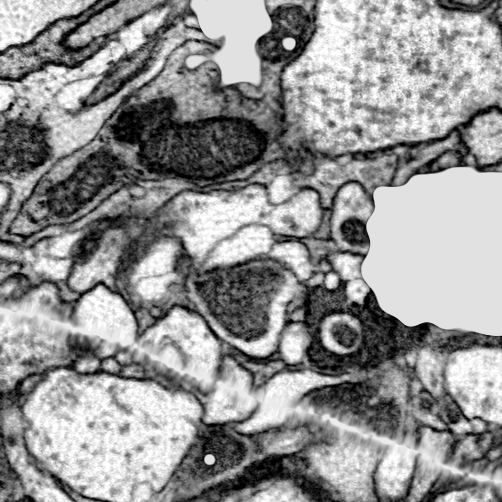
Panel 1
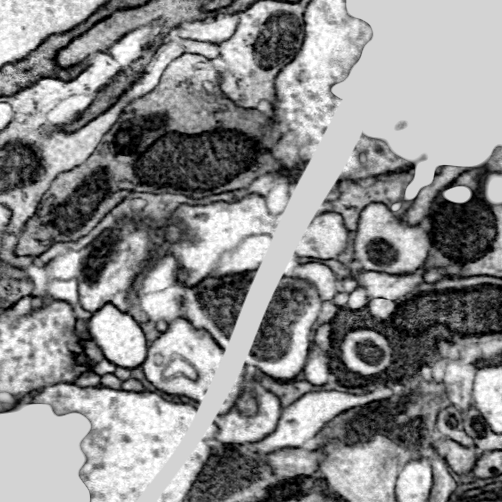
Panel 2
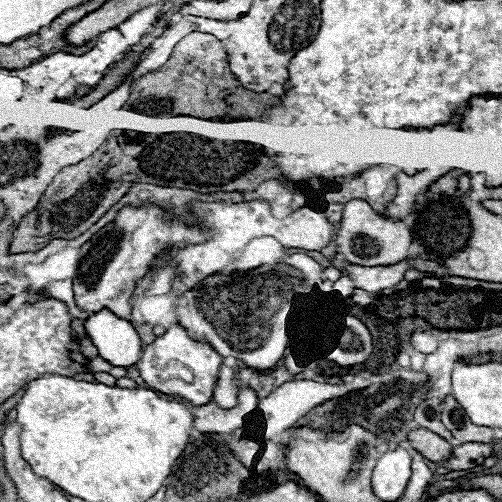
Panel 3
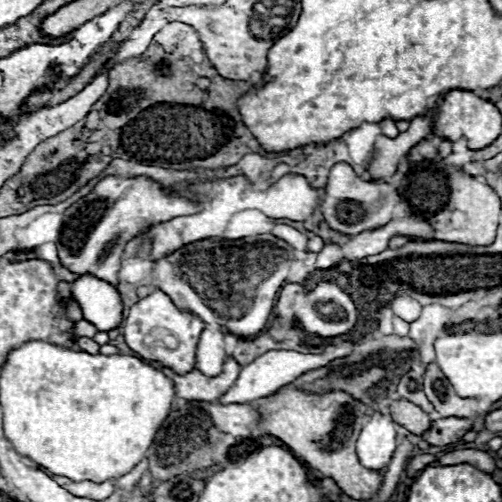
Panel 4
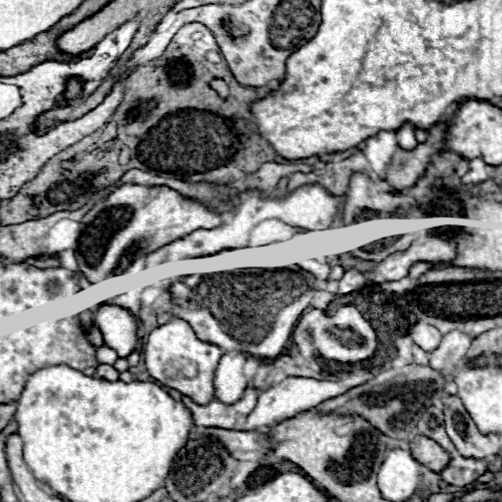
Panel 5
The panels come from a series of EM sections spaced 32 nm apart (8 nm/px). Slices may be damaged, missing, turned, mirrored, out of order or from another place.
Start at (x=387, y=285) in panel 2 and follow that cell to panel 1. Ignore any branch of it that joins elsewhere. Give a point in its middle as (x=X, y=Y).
(x=351, y=266)

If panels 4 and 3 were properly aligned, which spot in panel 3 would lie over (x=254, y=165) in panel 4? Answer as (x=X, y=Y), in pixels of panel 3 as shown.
(x=272, y=195)

